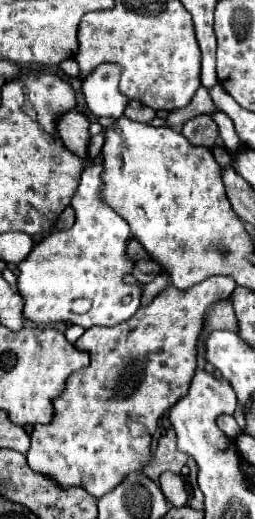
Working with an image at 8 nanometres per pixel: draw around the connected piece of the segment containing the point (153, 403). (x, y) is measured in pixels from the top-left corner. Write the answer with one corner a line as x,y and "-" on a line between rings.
209,277
201,283
195,283
189,289
177,289
169,283
147,307
139,307
137,313
113,327
89,327
77,341
75,347
91,353
91,365
87,369
79,369
71,373
65,389
59,397
53,399
53,419
49,425
35,425
31,433
31,449
27,453
27,463
39,471
47,473
61,485
79,485
87,489
97,499
103,493
115,489
115,483
123,479
131,471
143,469
145,463
151,461
151,435
131,437
129,425
143,423
149,433
157,431
157,423
163,413
173,407
183,393
187,393
191,377
195,373
195,357
197,357
197,337
203,329
203,319
207,309
227,299
237,283
231,277

